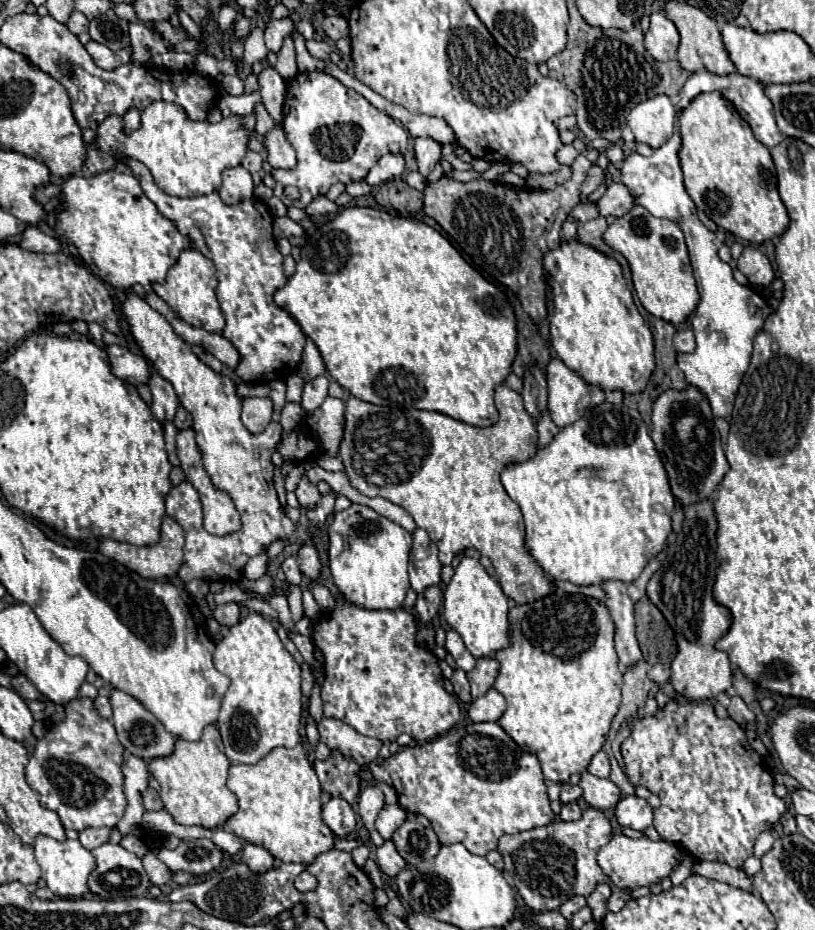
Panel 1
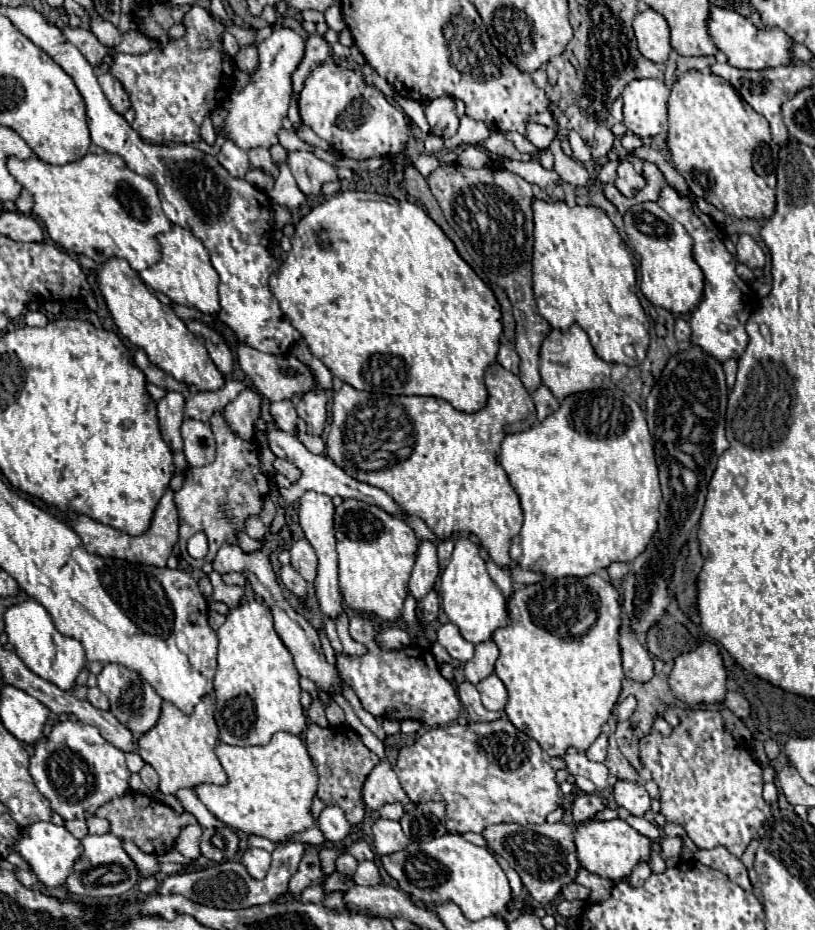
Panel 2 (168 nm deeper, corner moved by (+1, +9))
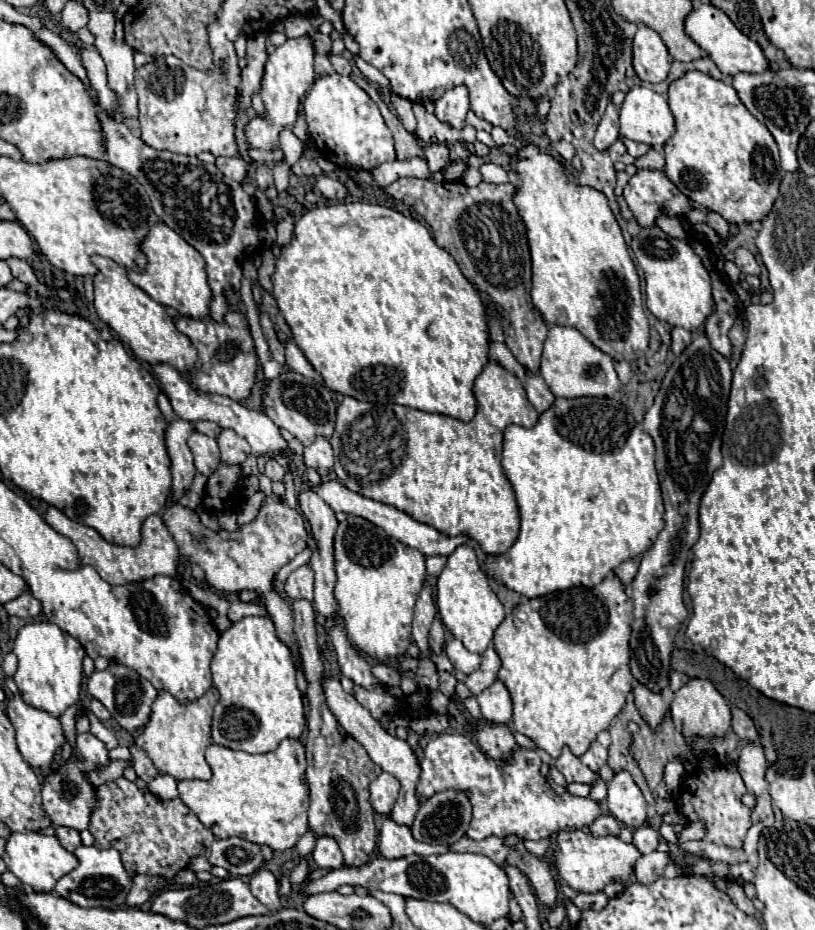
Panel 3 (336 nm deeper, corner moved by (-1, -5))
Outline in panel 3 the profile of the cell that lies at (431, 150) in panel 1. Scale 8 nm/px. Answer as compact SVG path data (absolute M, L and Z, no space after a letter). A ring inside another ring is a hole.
M465 86L451 88L449 92L445 92L441 100L435 102L435 116L455 130L461 130L465 126L467 112L469 112L469 94Z

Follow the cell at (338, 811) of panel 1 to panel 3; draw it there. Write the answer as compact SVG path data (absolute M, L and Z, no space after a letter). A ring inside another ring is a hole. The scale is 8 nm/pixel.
M319 836L315 850L313 850L313 860L319 868L341 868L343 862L343 854L339 844L331 838L331 836Z

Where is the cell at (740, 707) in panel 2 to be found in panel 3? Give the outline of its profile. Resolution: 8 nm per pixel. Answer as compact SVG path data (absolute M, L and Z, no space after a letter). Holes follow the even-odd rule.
M733 706L731 710L733 710L733 720L731 720L731 728L733 728L733 732L735 732L741 740L757 742L759 736L757 736L757 730L755 730L753 720L751 720L743 710L739 710L737 706Z

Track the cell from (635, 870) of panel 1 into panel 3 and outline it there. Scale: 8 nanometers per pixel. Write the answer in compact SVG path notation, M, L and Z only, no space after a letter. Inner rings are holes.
M563 830L557 836L557 856L553 868L577 892L601 892L609 882L627 884L641 852L635 844L627 844L617 836L595 838L583 830Z

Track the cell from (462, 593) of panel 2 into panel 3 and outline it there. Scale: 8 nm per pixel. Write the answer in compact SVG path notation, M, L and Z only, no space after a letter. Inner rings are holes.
M459 546L449 558L437 580L437 610L443 624L451 630L451 634L463 642L469 652L483 654L489 642L493 640L495 630L505 620L505 610L495 592L489 588L487 576L477 562L477 554L471 546Z

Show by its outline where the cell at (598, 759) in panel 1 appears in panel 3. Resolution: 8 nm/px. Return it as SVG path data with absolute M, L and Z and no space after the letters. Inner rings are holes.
M593 742L591 748L581 756L581 762L597 772L601 766L607 764L607 748L603 748L599 742Z

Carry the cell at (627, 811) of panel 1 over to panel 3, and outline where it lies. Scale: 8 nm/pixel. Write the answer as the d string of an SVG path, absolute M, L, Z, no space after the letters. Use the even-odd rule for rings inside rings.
M617 772L607 788L609 810L619 822L629 828L639 828L647 822L647 802L629 772Z

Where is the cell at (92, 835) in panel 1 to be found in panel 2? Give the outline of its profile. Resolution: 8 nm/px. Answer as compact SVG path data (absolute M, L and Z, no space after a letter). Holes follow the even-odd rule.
M71 820L71 822L65 822L65 828L75 836L75 838L83 838L87 836L87 824L83 820Z

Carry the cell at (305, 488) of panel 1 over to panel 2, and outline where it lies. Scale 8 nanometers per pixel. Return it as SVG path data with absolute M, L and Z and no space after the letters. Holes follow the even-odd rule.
M275 458L273 468L275 468L275 472L283 474L289 482L297 482L299 476L301 476L301 472L299 472L291 462L287 462L287 460L283 460L283 458Z

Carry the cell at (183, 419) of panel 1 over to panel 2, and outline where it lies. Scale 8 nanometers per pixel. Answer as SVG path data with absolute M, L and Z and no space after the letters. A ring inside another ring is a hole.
M229 380L223 388L219 388L215 392L191 394L191 396L187 396L187 402L185 402L185 416L207 424L211 414L215 414L217 410L223 410L229 402L233 402L243 388L245 388L243 382Z

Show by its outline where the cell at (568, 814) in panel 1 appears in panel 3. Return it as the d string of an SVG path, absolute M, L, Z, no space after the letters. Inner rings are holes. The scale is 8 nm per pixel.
M601 814L601 816L589 826L589 832L591 832L593 836L607 836L607 834L617 836L617 834L619 834L619 822L617 822L613 816L609 816L609 814Z

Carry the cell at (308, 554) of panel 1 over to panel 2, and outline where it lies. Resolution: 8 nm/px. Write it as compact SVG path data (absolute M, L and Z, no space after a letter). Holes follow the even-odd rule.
M297 540L293 542L289 554L291 554L291 566L295 566L295 570L299 570L299 574L303 574L307 582L313 582L317 574L317 556L311 544L307 540Z

